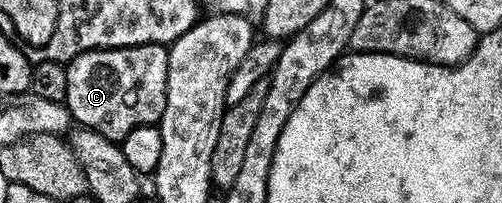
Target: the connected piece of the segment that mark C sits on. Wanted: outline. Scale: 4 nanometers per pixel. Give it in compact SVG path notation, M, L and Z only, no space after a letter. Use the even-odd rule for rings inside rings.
M141 43L135 47L99 47L97 51L80 51L75 59L65 64L68 73L68 93L66 94L66 108L70 110L70 118L79 128L88 131L99 131L104 137L120 141L124 137L128 137L128 133L132 133L132 129L136 129L140 125L148 125L153 127L161 124L162 114L164 113L164 105L166 104L166 90L168 89L168 57L169 50L160 43Z

